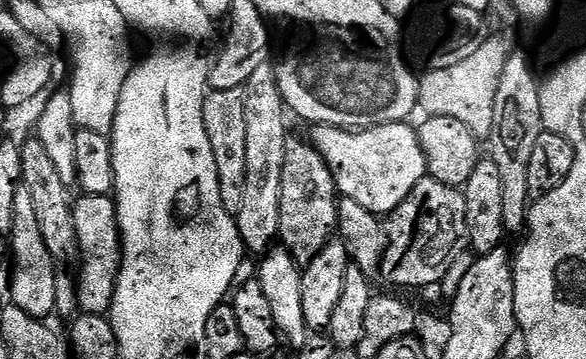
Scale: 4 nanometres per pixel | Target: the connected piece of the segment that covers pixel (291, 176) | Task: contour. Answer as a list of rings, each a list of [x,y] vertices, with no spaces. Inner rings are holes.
[[[291,139],[286,144],[284,155],[284,177],[280,191],[281,244],[305,267],[320,255],[322,248],[335,236],[338,227],[338,202],[340,194],[328,163],[316,151],[309,140]]]

